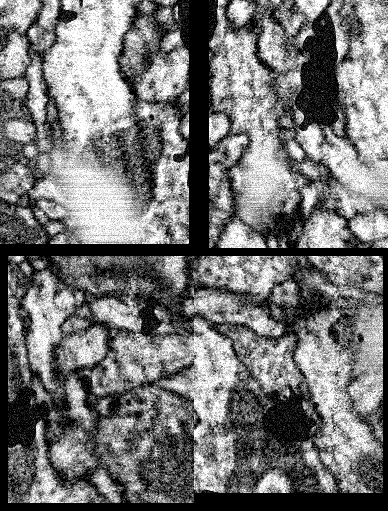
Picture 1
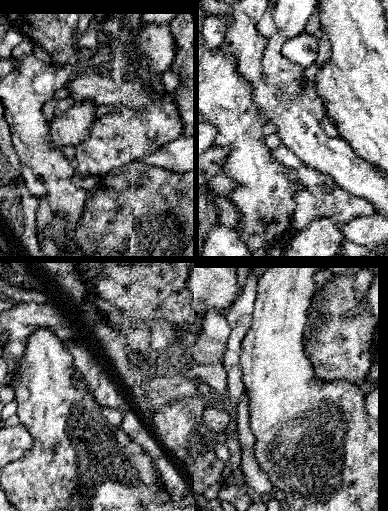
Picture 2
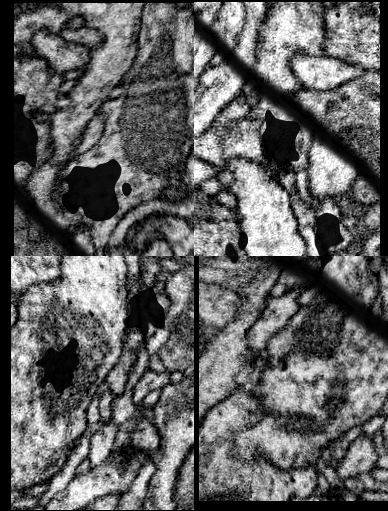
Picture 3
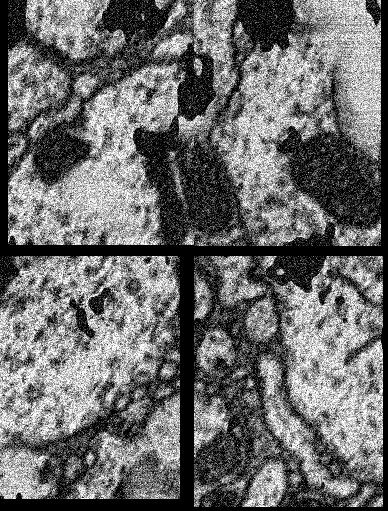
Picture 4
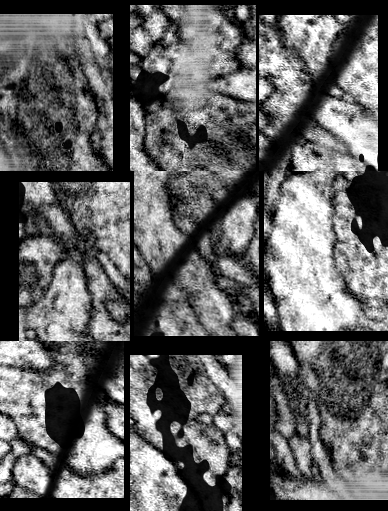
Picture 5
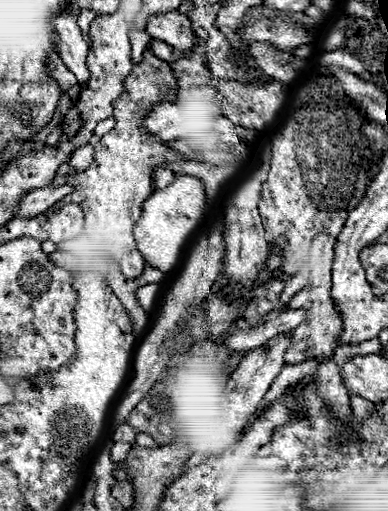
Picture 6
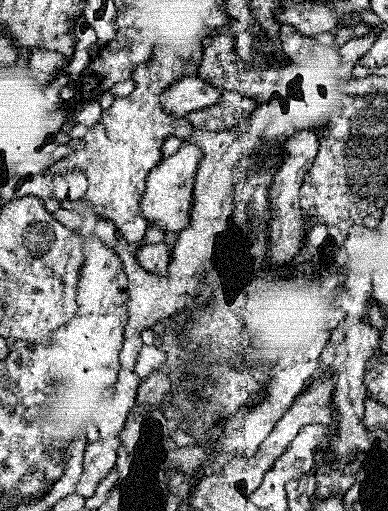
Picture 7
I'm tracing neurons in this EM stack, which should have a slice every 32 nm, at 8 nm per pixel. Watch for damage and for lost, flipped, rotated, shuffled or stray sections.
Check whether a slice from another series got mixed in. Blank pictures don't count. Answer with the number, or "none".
4

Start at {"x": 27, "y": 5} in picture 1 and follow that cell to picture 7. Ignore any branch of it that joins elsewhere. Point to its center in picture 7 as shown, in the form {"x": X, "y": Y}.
{"x": 169, "y": 196}

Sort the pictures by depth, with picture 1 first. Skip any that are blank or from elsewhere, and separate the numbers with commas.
1, 2, 3, 5, 6, 7

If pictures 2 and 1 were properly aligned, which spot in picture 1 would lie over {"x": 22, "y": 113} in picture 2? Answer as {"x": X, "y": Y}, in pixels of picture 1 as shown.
{"x": 41, "y": 328}

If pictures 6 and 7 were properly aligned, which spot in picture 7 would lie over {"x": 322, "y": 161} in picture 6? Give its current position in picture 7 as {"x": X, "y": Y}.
{"x": 364, "y": 155}

